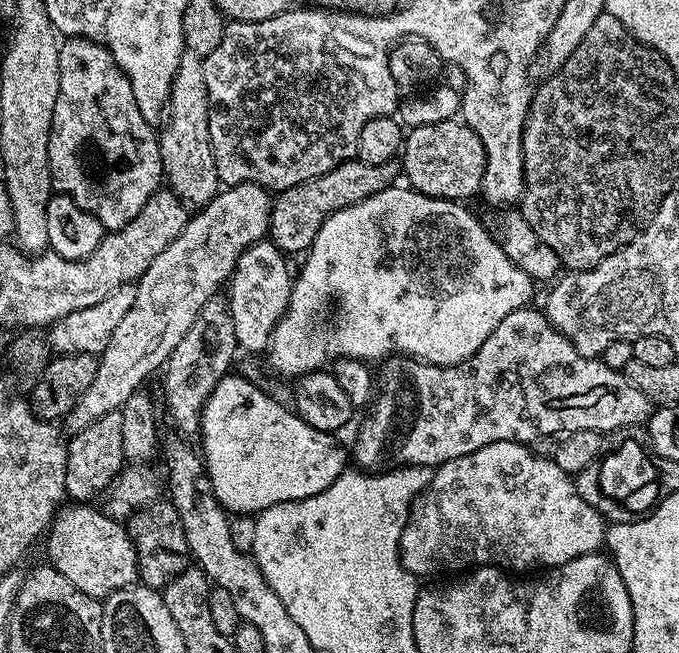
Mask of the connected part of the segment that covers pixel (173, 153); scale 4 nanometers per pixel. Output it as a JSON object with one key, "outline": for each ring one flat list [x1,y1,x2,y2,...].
{"outline":[[188,54,180,61,176,77,172,80,172,92,168,95,166,123,163,128,164,133,161,131,158,139,161,148,161,164,164,167,163,179,167,187,185,205,203,206,210,203,221,191,222,185,220,176,216,173,216,163,210,142,208,91,204,62,201,57]]}

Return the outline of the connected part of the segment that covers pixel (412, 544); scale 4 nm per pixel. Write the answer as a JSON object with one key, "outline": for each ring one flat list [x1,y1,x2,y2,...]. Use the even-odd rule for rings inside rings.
{"outline":[[489,440,488,444,483,445,481,449,474,450,464,457,454,458,452,461,447,461,437,467,431,473,433,474,432,481,428,484,429,505,418,505,419,503,415,505,408,521,408,526,400,535,400,562,404,565,405,570,417,578,436,576,439,572,461,571,460,573,463,573,465,570,472,570,477,566,499,568,512,574,524,574,528,572,524,564,532,564,532,560,563,560,564,562,564,552,556,552,556,548,560,548,560,544,564,544,564,536,568,536,568,532,564,532,564,528,572,528,572,520,576,520,576,516,585,514,585,511,582,510,583,501,580,499,579,492,576,489,576,481,569,472,562,470,562,466,558,466,555,459,548,457,547,460,544,456,535,456,531,450,532,448,527,443,520,443,516,440],[431,507,436,511,436,516,440,520,432,520]]}

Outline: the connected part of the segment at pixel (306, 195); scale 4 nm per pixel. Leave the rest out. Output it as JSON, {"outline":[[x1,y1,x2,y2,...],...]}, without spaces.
{"outline":[[353,158,336,169,330,170,310,181,302,181,298,186,286,188,273,199,272,212,269,214,267,235,273,244,285,254,305,251,320,228,325,227,336,213,350,210,358,202,378,194,393,183,392,180,402,172,399,159,392,159,388,164,370,165,359,158]]}

